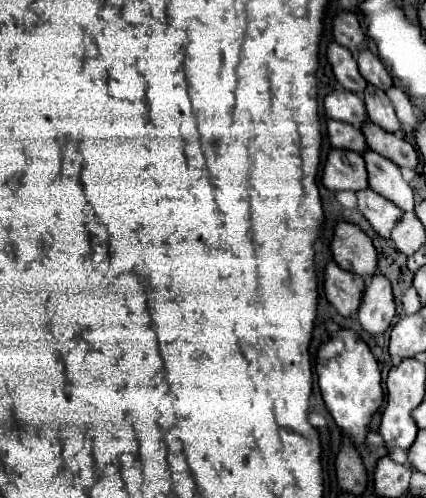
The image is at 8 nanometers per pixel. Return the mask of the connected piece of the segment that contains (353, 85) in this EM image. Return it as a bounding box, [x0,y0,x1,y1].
[327,42,367,92]

